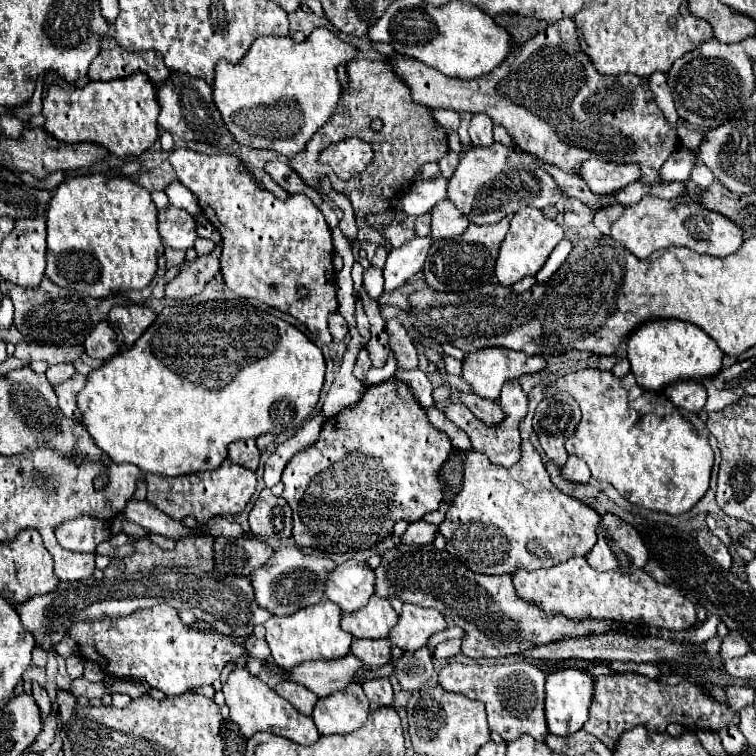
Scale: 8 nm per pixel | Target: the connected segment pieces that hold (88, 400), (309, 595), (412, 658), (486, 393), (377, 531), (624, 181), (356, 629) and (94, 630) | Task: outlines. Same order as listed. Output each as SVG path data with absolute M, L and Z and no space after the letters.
M197 303L197 305L173 305L165 307L157 319L149 325L149 329L137 339L137 343L127 349L117 353L117 357L111 357L105 361L99 369L93 369L87 375L87 385L83 391L77 395L77 409L81 411L81 421L89 435L93 437L95 445L111 457L113 463L133 463L145 473L165 473L169 477L177 475L187 475L187 473L197 473L197 471L207 471L207 469L217 469L221 461L227 457L227 445L239 439L249 439L249 437L259 437L261 433L297 433L299 427L309 419L313 413L319 393L323 387L323 377L325 377L325 359L321 349L311 343L297 327L285 323L283 319L277 319L261 309L255 309L249 303Z
M297 547L277 549L263 569L251 575L255 599L261 607L267 607L273 615L291 615L303 607L317 605L325 599L325 581L329 577L329 571L333 571L335 567L337 567L335 561L305 555Z
M429 647L417 651L405 651L401 657L391 657L393 675L399 679L399 685L405 691L419 691L433 677L433 655Z
M481 349L477 353L469 353L463 359L463 371L461 371L461 379L471 387L471 391L479 397L491 399L495 401L499 397L499 391L503 387L505 381L517 379L523 373L535 373L541 371L545 367L545 359L541 355L533 355L529 357L527 353L521 351L511 351L511 349Z
M383 381L367 389L357 405L341 411L323 425L319 441L297 453L283 471L283 499L293 509L293 539L297 547L319 549L325 553L355 553L375 547L393 531L395 521L419 521L425 513L437 511L443 491L437 471L451 453L445 433L427 423L425 409L417 403L405 383Z
M589 159L581 165L577 175L587 181L593 193L617 193L617 189L637 181L639 169L637 165L613 165L599 159Z
M373 595L369 603L353 613L345 613L341 619L341 629L349 631L357 639L381 639L387 637L397 625L397 613L387 599Z
M155 605L151 609L139 609L139 611L131 613L129 617L101 619L101 621L91 621L91 623L89 621L79 621L79 623L71 625L69 637L73 637L79 643L83 659L99 663L101 669L107 671L109 675L145 681L153 689L159 689L159 691L167 693L167 697L181 695L181 693L185 693L185 691L189 691L193 687L211 685L213 681L219 679L225 663L229 663L231 659L239 659L241 653L245 651L245 647L233 643L231 639L221 637L219 633L193 631L193 629L185 627L179 621L177 611L173 607L169 607L169 605Z

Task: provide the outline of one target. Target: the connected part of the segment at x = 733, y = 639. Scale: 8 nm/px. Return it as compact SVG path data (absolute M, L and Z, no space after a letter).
M731 631L725 639L723 639L723 645L721 645L721 659L727 661L727 659L733 659L733 657L741 657L745 655L747 651L751 651L749 643L735 631Z

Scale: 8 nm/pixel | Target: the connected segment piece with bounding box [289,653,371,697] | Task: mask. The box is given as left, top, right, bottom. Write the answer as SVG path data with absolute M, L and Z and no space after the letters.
M349 653L343 659L337 661L307 661L301 663L291 671L291 679L311 689L317 697L329 697L331 693L337 693L345 689L345 685L351 685L355 681L355 675L367 673L367 665L363 661L357 661L353 653Z

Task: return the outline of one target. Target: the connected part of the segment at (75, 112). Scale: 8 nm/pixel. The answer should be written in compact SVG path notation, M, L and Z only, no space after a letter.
M47 71L43 79L43 115L47 119L43 129L55 139L65 143L97 143L117 157L141 155L157 141L157 89L143 73L75 87L61 79L59 73Z

